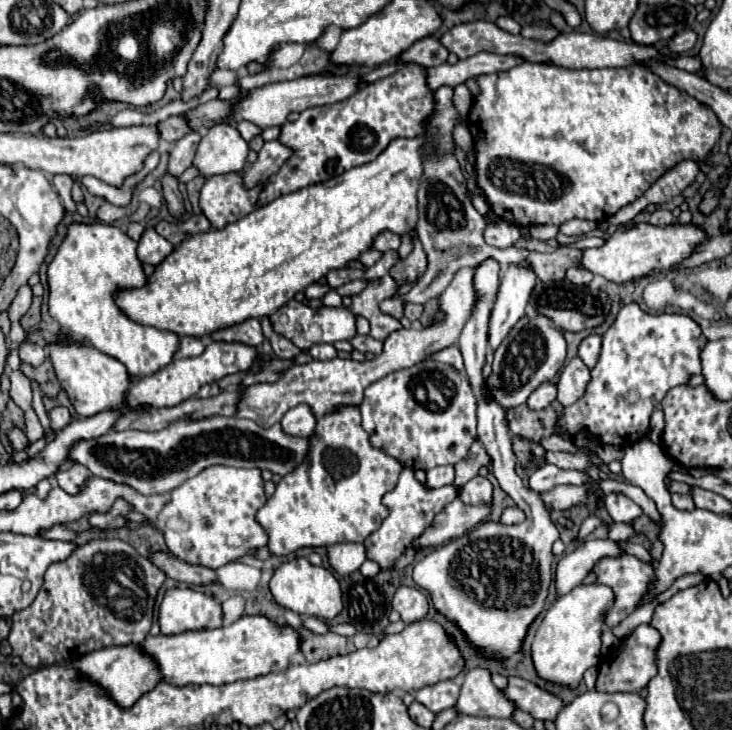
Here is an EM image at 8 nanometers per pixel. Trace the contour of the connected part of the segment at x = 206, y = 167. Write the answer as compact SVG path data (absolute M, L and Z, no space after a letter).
M213 125L201 139L193 165L203 177L239 171L247 163L249 145L235 125Z

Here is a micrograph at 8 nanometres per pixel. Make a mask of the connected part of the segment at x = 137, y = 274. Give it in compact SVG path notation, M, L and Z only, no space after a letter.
M73 223L47 271L51 317L75 339L89 341L97 351L121 361L131 381L167 367L181 345L177 333L141 325L129 319L115 303L115 291L147 285L147 275L135 249L137 243L113 225Z

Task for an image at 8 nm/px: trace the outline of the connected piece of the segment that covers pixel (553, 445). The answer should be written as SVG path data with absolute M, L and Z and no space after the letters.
M551 435L545 437L543 441L539 441L547 451L567 451L567 453L579 453L579 447L575 447L575 443L571 439L563 439L559 435Z

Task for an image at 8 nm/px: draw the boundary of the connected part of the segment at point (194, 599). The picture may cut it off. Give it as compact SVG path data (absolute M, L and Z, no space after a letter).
M173 587L165 591L159 605L159 625L163 635L205 627L213 629L223 625L223 611L213 595L189 587Z

